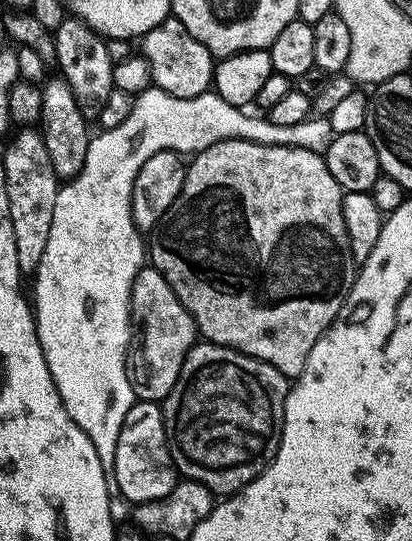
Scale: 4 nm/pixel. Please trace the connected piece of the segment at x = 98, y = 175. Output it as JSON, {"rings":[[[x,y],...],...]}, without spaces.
{"rings":[[[212,89],[200,93],[196,97],[172,97],[172,93],[164,93],[163,91],[158,95],[149,95],[146,90],[142,91],[136,96],[132,113],[128,113],[128,118],[125,121],[116,125],[116,129],[99,130],[91,138],[88,145],[88,157],[84,157],[84,169],[80,169],[80,173],[74,179],[63,182],[56,193],[56,209],[52,213],[52,230],[48,233],[48,249],[44,249],[44,257],[40,257],[40,265],[33,276],[33,279],[35,278],[34,299],[32,295],[34,322],[38,325],[40,349],[44,353],[44,361],[48,361],[48,373],[52,373],[52,381],[60,393],[60,401],[64,405],[64,409],[68,409],[68,417],[72,417],[72,421],[76,421],[76,425],[80,425],[80,429],[84,429],[84,433],[88,433],[88,441],[92,441],[92,445],[96,445],[96,454],[100,456],[100,465],[107,473],[113,472],[116,461],[116,441],[120,441],[120,429],[124,425],[124,417],[128,417],[128,409],[132,409],[132,405],[136,401],[134,390],[130,384],[130,371],[128,366],[126,367],[126,350],[130,347],[130,323],[132,324],[130,293],[135,277],[148,259],[148,247],[144,242],[143,232],[139,231],[137,225],[132,221],[131,211],[132,185],[136,173],[140,173],[140,165],[144,165],[144,161],[148,161],[148,157],[152,157],[152,153],[156,153],[159,149],[173,149],[179,153],[187,153],[186,151],[197,153],[208,149],[208,145],[216,145],[222,139],[243,139],[249,143],[259,143],[260,145],[299,147],[324,153],[335,136],[334,130],[330,127],[329,118],[326,117],[311,117],[305,119],[300,125],[272,125],[269,117],[257,119],[254,115],[246,114],[250,113],[236,105],[228,105],[228,101],[224,101],[224,97],[220,97]]]}

